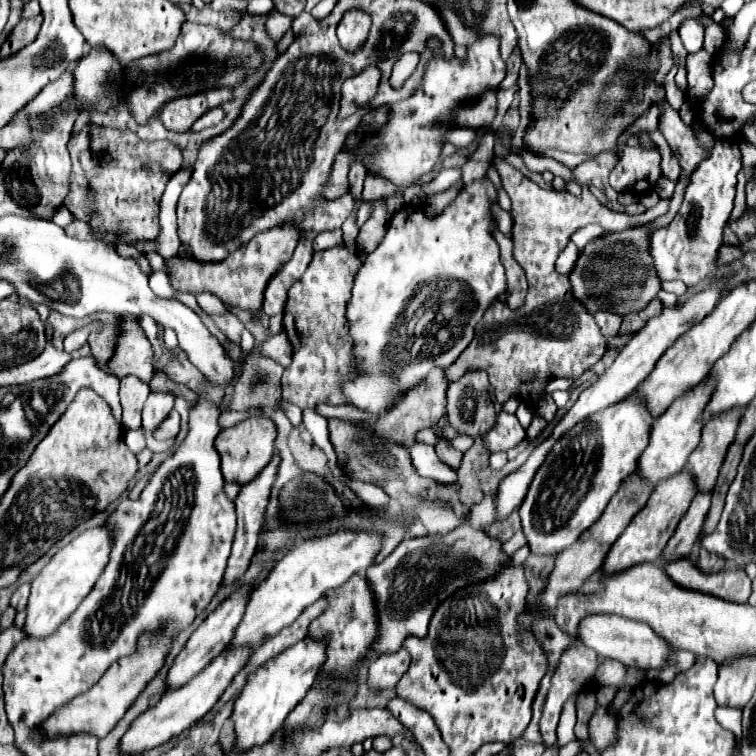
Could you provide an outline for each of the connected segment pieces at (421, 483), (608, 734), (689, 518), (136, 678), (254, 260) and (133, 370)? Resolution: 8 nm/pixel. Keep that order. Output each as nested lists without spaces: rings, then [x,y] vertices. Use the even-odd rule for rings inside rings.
[[[318,405],[316,407],[316,411],[322,417],[328,417],[328,431],[330,431],[330,441],[332,441],[336,457],[338,457],[338,467],[342,469],[342,473],[348,479],[368,481],[368,483],[384,489],[384,493],[388,493],[388,497],[398,499],[404,507],[416,507],[420,503],[420,499],[412,497],[408,491],[428,489],[434,481],[426,481],[416,473],[414,465],[410,463],[408,447],[404,447],[396,441],[390,441],[390,439],[380,441],[380,437],[376,437],[374,431],[368,427],[368,423],[356,423],[356,419],[352,419],[352,411],[356,411],[356,409],[358,407],[354,407],[354,405],[344,405],[344,407]],[[330,417],[340,417],[340,419],[330,419]]]
[[[598,703],[588,721],[590,743],[600,751],[600,749],[604,749],[604,745],[610,745],[614,731],[616,731],[616,721],[606,713],[606,707],[602,703]]]
[[[712,491],[698,493],[694,497],[690,509],[680,519],[674,535],[670,537],[664,553],[676,553],[678,557],[680,553],[692,553],[692,549],[700,541],[700,535],[704,533],[704,521],[710,511],[710,497],[712,497]]]
[[[164,631],[142,633],[136,643],[136,653],[112,663],[110,669],[104,673],[104,677],[92,689],[88,689],[88,693],[82,693],[80,697],[64,705],[64,709],[58,709],[58,713],[48,717],[48,721],[44,721],[44,729],[40,729],[40,737],[56,737],[56,735],[88,731],[94,733],[98,739],[102,739],[124,717],[124,713],[144,691],[144,687],[158,675],[170,649],[172,649],[172,637],[168,637]]]
[[[292,223],[276,225],[274,229],[268,229],[240,249],[236,249],[232,255],[228,255],[222,261],[216,263],[200,263],[200,261],[188,261],[182,257],[176,257],[174,261],[168,261],[168,269],[172,273],[172,287],[176,291],[188,291],[188,293],[202,293],[208,291],[216,297],[220,297],[224,303],[236,305],[240,309],[260,309],[264,301],[264,291],[268,281],[280,271],[280,267],[286,265],[286,261],[292,257],[296,245],[300,239],[300,229]]]
[[[126,317],[122,327],[122,335],[118,337],[116,353],[110,359],[110,369],[114,375],[138,375],[138,379],[150,383],[154,377],[152,365],[150,365],[150,343],[138,325],[136,319]]]

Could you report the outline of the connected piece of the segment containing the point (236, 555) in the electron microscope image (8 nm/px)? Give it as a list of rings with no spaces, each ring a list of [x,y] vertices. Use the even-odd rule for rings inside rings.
[[[274,453],[272,461],[250,483],[242,485],[242,489],[240,489],[236,501],[234,501],[236,503],[236,515],[238,515],[238,527],[236,527],[228,567],[226,567],[226,573],[224,573],[224,583],[232,583],[232,581],[240,579],[246,573],[248,565],[250,565],[250,559],[252,559],[252,555],[256,551],[256,545],[258,545],[258,539],[260,539],[260,531],[264,527],[264,513],[266,513],[266,507],[268,507],[268,497],[270,497],[272,485],[276,481],[278,463],[280,463],[280,457],[278,457],[278,453]]]

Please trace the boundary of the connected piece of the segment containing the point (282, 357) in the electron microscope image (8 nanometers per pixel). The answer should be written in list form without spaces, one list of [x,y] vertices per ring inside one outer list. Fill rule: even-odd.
[[[280,331],[278,335],[274,335],[274,337],[270,337],[268,341],[264,341],[258,351],[260,351],[264,357],[272,357],[272,359],[278,361],[282,367],[288,367],[288,365],[292,363],[292,349],[290,349],[290,347],[292,347],[292,345],[290,345],[286,333]]]

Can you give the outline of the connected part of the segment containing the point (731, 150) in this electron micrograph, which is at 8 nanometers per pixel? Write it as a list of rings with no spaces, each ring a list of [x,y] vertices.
[[[718,139],[712,147],[712,153],[706,161],[702,161],[690,177],[690,185],[686,187],[684,203],[674,221],[664,229],[654,229],[650,233],[650,253],[654,261],[654,269],[662,281],[680,279],[686,285],[696,285],[700,279],[706,279],[716,273],[716,251],[722,245],[722,229],[728,221],[728,213],[734,205],[736,193],[736,175],[742,169],[742,153],[736,139]]]

